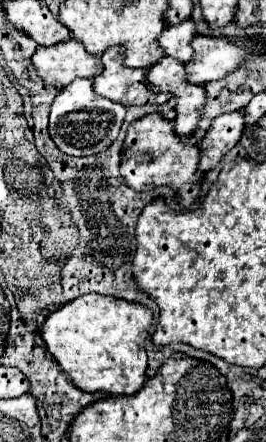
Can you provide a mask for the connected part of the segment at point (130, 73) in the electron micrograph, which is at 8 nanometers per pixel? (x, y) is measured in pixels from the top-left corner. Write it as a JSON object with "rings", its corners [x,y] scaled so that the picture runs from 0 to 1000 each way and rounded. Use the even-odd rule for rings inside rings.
{"rings":[[[410,106],[380,124],[387,165],[350,179],[350,206],[425,233],[455,238],[545,238],[613,233],[613,215],[583,215],[545,197],[545,161],[485,156],[462,147],[455,106]]]}

